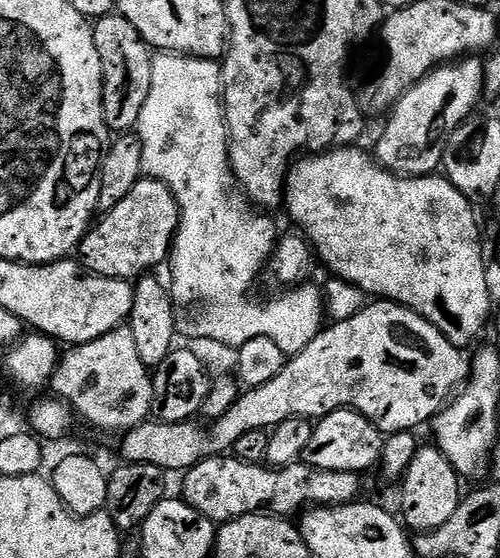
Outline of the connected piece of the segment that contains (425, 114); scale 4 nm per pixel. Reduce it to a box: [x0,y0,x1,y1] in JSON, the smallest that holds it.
[373,57,484,175]

